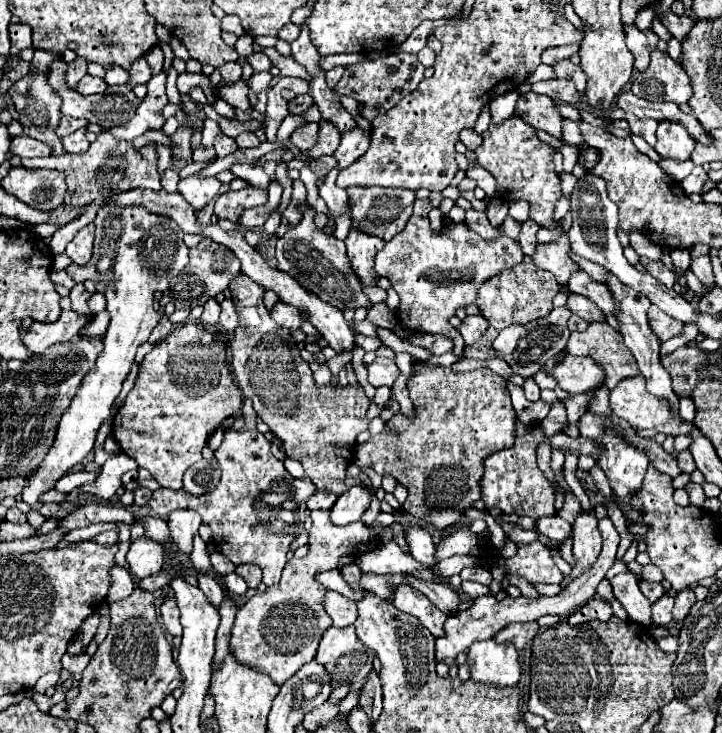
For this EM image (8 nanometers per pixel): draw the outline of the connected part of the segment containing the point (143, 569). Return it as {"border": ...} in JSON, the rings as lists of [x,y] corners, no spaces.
{"border":[[[140,537],[132,541],[126,559],[130,565],[130,573],[138,579],[158,573],[166,563],[164,547],[158,541],[148,539],[148,537]]]}

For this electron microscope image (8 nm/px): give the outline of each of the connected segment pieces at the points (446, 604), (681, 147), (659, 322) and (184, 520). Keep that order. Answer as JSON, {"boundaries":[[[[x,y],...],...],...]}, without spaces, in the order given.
{"boundaries":[[[[410,577],[412,579],[412,587],[416,587],[420,593],[424,593],[434,607],[438,607],[440,611],[444,611],[448,617],[458,613],[458,605],[460,605],[460,597],[458,593],[450,587],[450,585],[442,585],[442,583],[426,583],[422,579]]],[[[660,121],[658,131],[656,131],[658,143],[656,143],[656,153],[662,159],[674,159],[674,161],[686,161],[690,159],[690,153],[694,151],[696,141],[688,135],[686,127],[680,125],[678,121]]],[[[650,305],[650,309],[648,309],[648,321],[650,321],[652,333],[660,341],[666,341],[666,339],[682,333],[682,323],[676,321],[676,319],[672,319],[664,311],[660,311],[656,305]]],[[[180,509],[180,511],[170,513],[170,517],[168,517],[170,537],[182,553],[192,551],[192,537],[198,531],[200,523],[202,523],[202,517],[196,511]]]]}

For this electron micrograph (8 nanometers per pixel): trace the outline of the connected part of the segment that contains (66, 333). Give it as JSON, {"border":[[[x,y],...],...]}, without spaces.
{"border":[[[62,311],[58,321],[54,323],[32,323],[32,331],[24,335],[24,347],[30,355],[40,355],[44,349],[56,343],[66,343],[72,337],[78,335],[78,331],[88,323],[90,319],[84,319],[76,315],[74,311]]]}

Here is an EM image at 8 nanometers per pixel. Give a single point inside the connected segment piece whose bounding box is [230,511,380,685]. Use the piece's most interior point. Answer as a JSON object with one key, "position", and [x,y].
{"position":[276,631]}

